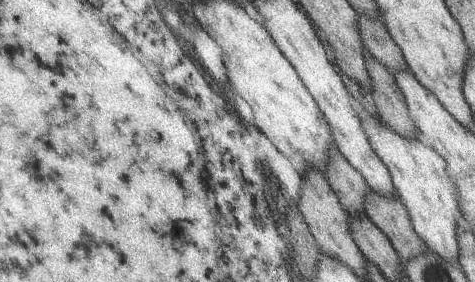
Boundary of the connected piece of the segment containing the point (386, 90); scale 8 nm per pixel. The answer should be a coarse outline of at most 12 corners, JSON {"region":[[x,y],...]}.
{"region":[[368,52],[373,102],[402,136],[418,136],[392,72]]}

